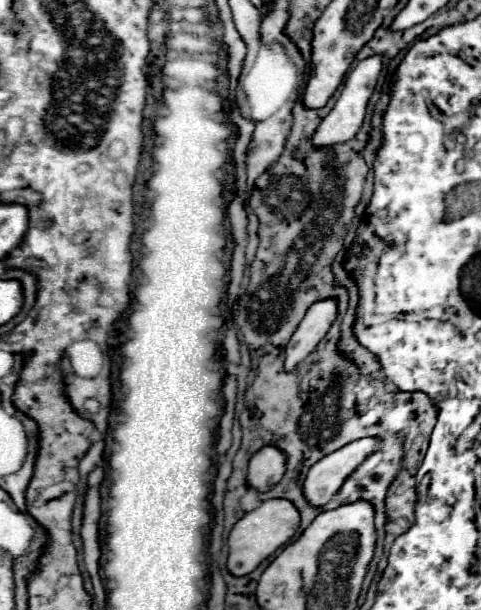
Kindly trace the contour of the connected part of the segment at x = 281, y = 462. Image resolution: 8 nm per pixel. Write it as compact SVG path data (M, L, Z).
M265 446L261 448L249 462L249 474L247 474L247 484L255 492L267 492L271 490L283 476L287 464L287 456L275 448L275 446Z

